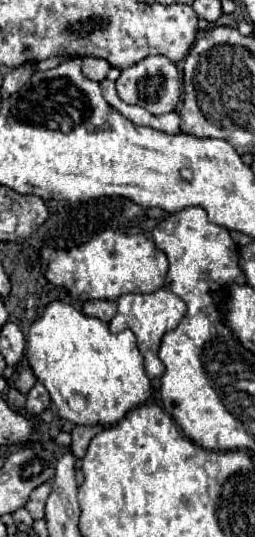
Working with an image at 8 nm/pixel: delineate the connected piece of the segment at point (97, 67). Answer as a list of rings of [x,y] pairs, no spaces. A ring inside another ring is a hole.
[[[83,57],[83,75],[87,75],[91,81],[103,81],[107,71],[111,69],[109,61],[97,59],[97,57]]]

